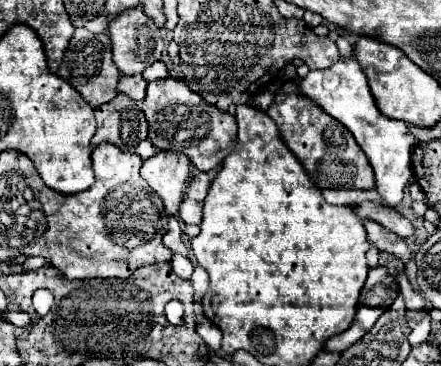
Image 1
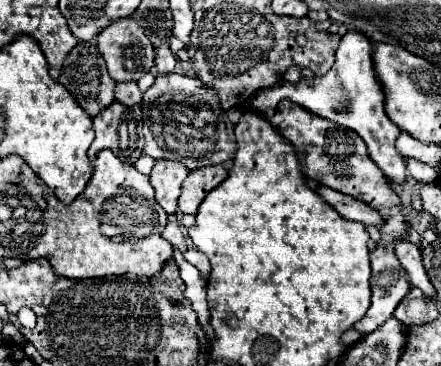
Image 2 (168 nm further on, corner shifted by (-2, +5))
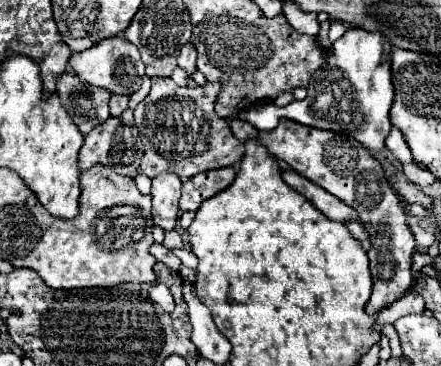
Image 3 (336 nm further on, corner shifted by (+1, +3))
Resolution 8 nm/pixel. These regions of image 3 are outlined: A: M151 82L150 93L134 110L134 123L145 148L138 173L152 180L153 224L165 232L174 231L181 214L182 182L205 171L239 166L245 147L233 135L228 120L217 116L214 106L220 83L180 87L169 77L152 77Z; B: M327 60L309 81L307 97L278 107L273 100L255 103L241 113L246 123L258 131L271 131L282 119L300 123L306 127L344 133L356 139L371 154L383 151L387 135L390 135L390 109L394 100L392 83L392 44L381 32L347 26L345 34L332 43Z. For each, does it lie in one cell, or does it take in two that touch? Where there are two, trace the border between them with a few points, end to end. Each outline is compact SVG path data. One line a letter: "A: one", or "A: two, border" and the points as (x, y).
A: two, border (152, 180), (159, 173), (169, 171), (173, 172), (182, 181)
B: one

